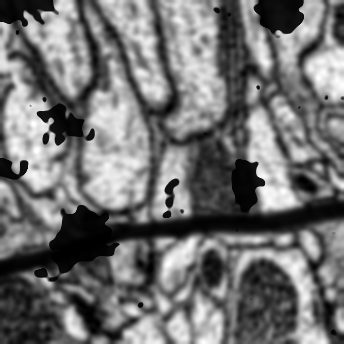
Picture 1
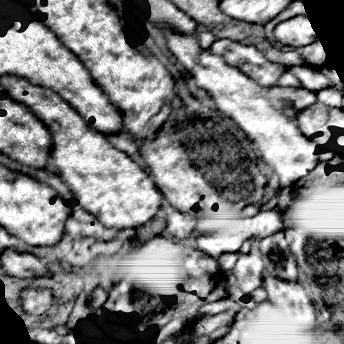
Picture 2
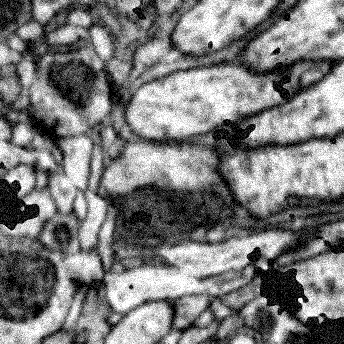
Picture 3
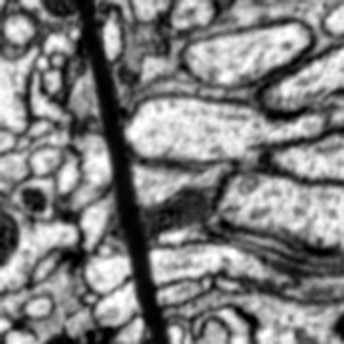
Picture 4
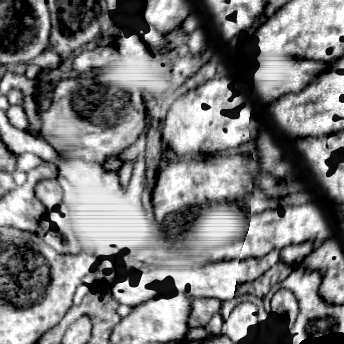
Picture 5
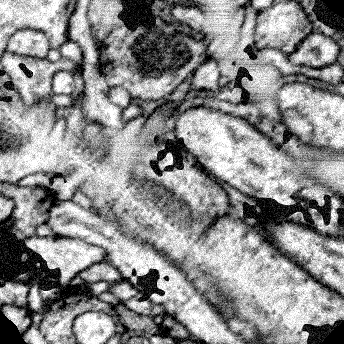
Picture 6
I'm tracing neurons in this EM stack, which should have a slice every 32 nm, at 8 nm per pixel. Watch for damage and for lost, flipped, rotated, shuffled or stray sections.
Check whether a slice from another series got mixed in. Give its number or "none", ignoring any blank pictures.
none

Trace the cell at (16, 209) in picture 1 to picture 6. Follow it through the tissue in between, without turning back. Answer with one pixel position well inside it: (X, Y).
(318, 50)

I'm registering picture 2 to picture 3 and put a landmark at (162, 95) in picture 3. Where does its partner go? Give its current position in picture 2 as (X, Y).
(108, 201)

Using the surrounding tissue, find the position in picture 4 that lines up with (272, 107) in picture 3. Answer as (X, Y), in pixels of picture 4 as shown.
(300, 142)

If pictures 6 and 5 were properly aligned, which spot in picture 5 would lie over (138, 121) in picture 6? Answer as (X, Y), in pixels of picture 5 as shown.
(140, 168)

